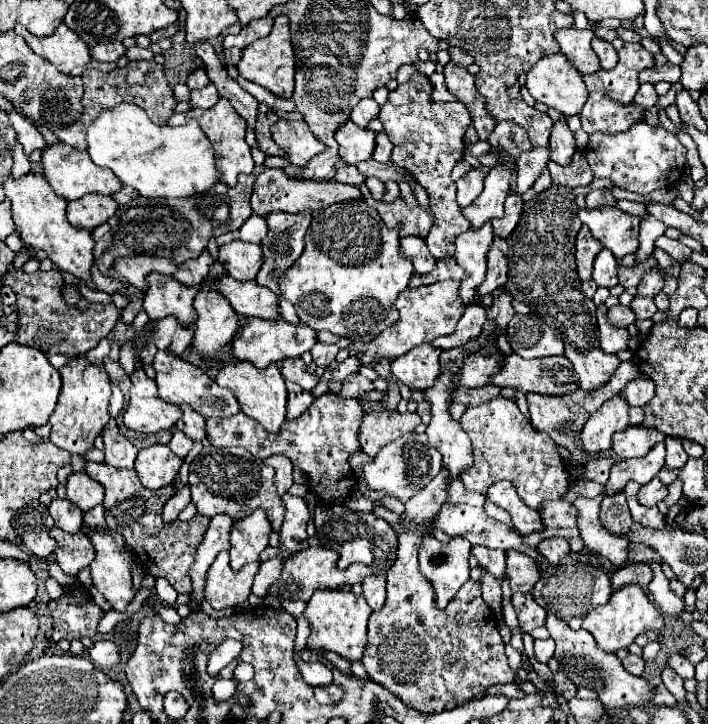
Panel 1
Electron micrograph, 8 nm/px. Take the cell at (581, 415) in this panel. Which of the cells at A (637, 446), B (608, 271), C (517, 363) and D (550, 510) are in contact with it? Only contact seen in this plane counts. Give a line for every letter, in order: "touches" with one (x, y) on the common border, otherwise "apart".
A: apart
B: apart
C: touches (552, 395)
D: apart

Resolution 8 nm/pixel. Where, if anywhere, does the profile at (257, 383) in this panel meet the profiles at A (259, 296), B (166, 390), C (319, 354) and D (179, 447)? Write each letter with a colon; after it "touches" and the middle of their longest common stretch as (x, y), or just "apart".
A: apart
B: touches (231, 390)
C: apart
D: apart

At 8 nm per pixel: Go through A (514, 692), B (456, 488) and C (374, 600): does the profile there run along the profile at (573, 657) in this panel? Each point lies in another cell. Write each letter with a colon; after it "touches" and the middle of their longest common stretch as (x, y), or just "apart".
A: apart
B: apart
C: apart

